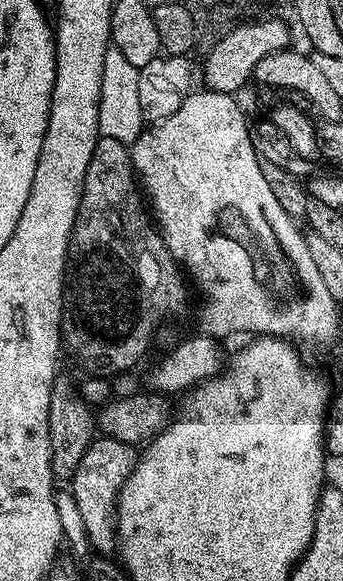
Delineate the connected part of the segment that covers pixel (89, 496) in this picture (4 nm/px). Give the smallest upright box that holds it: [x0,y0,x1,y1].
[72,437,136,553]

